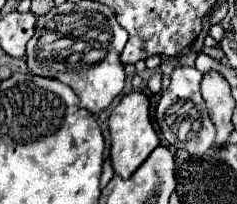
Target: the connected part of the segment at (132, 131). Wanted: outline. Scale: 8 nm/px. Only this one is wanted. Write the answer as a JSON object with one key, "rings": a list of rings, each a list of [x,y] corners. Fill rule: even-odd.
{"rings":[[[131,91],[129,95],[125,95],[119,105],[113,109],[111,117],[109,117],[109,133],[111,133],[111,161],[113,161],[113,169],[117,175],[121,175],[123,179],[127,179],[149,155],[151,151],[159,145],[159,135],[153,127],[151,121],[151,103],[149,103],[149,95],[143,91]]]}

